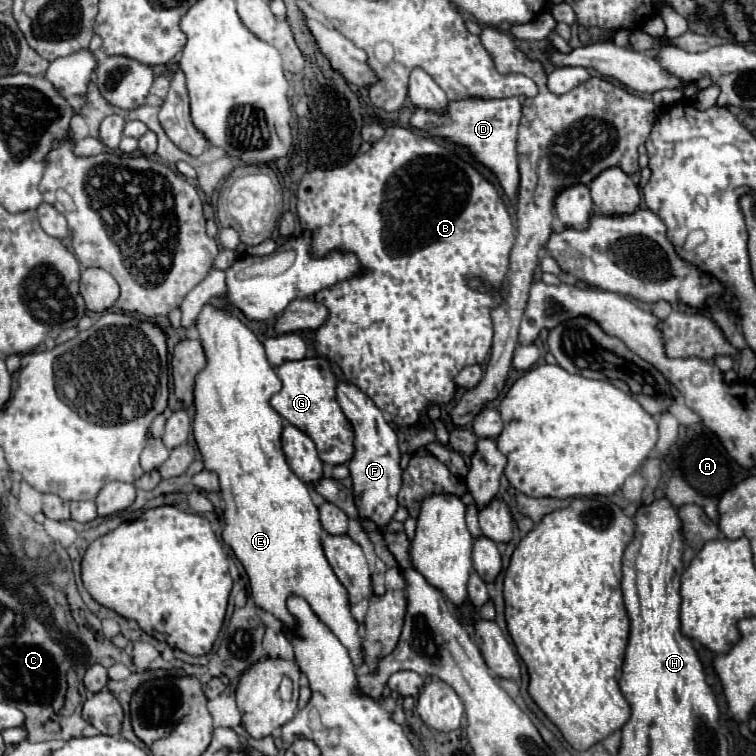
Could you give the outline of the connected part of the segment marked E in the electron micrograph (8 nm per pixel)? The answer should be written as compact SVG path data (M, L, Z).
M204 306L198 314L196 328L202 338L202 346L208 358L208 366L196 376L196 390L194 390L194 438L198 444L198 450L204 460L204 468L212 470L220 476L220 494L226 502L224 508L224 520L226 528L222 532L224 542L234 550L236 558L242 562L250 586L252 586L252 598L254 604L270 614L274 614L288 630L296 630L296 618L288 612L286 600L290 596L302 596L314 614L334 632L334 636L348 648L348 654L356 668L364 664L364 652L362 644L364 640L358 634L360 622L350 612L350 600L346 588L336 578L332 566L328 564L320 534L322 524L318 518L318 508L314 506L308 486L294 476L294 472L288 468L280 434L284 420L282 416L270 406L270 398L282 388L280 378L276 376L276 370L268 364L264 346L258 342L252 330L248 330L236 316L216 310L212 306Z

